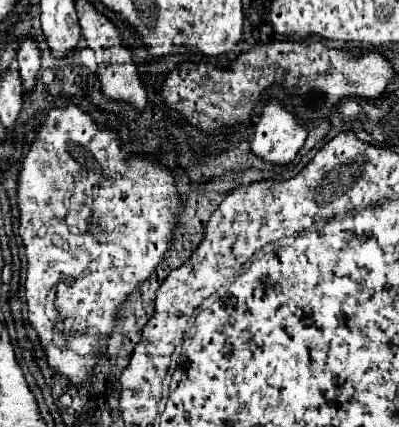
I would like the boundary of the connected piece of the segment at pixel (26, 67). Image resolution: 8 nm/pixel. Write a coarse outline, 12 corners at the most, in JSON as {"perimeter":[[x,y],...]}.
{"perimeter":[[31,35],[17,51],[25,89],[33,89],[41,67],[41,51]]}

